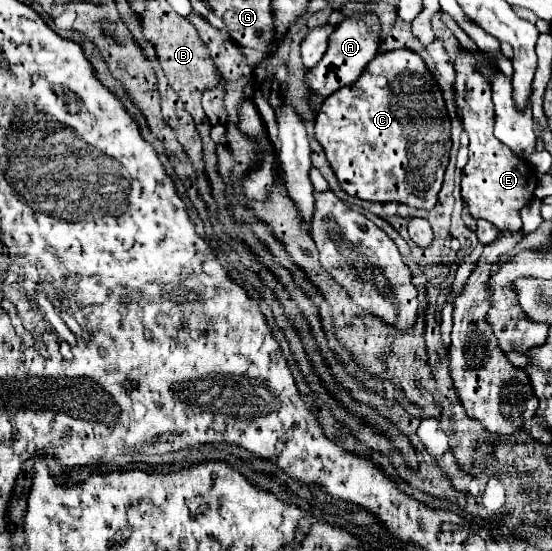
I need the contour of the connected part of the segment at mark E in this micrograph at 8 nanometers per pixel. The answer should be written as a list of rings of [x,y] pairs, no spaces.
[[[460,50],[460,58],[454,64],[458,94],[456,104],[462,106],[462,124],[470,136],[470,160],[462,170],[462,200],[468,204],[468,212],[474,220],[488,220],[498,230],[518,230],[522,228],[520,208],[534,198],[536,176],[530,166],[526,166],[508,146],[504,146],[492,134],[494,128],[494,104],[490,82],[478,72],[472,54]]]

